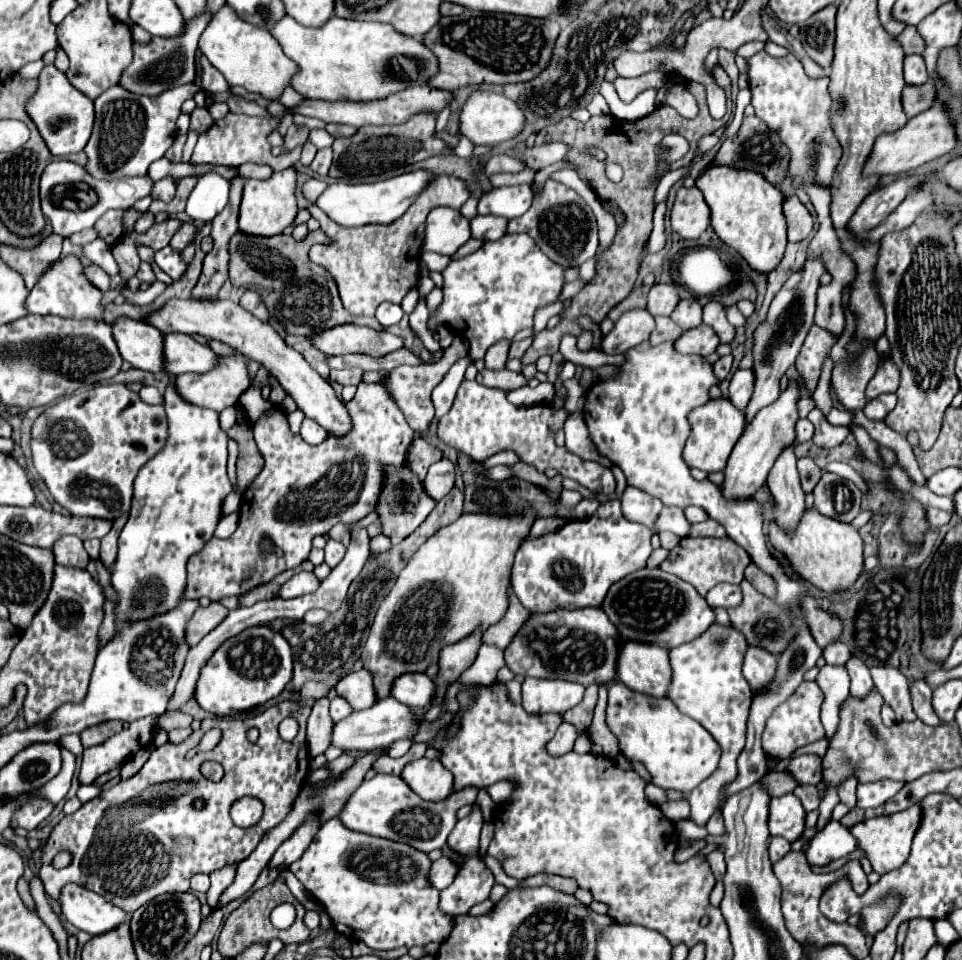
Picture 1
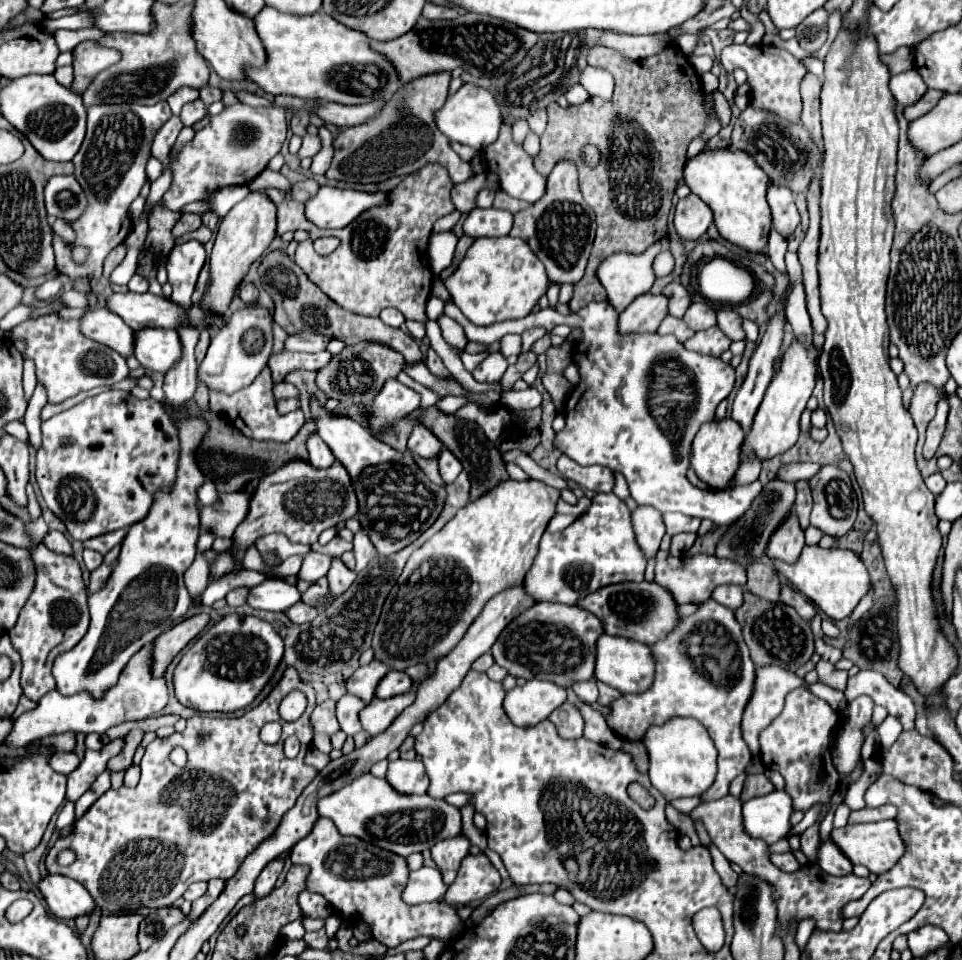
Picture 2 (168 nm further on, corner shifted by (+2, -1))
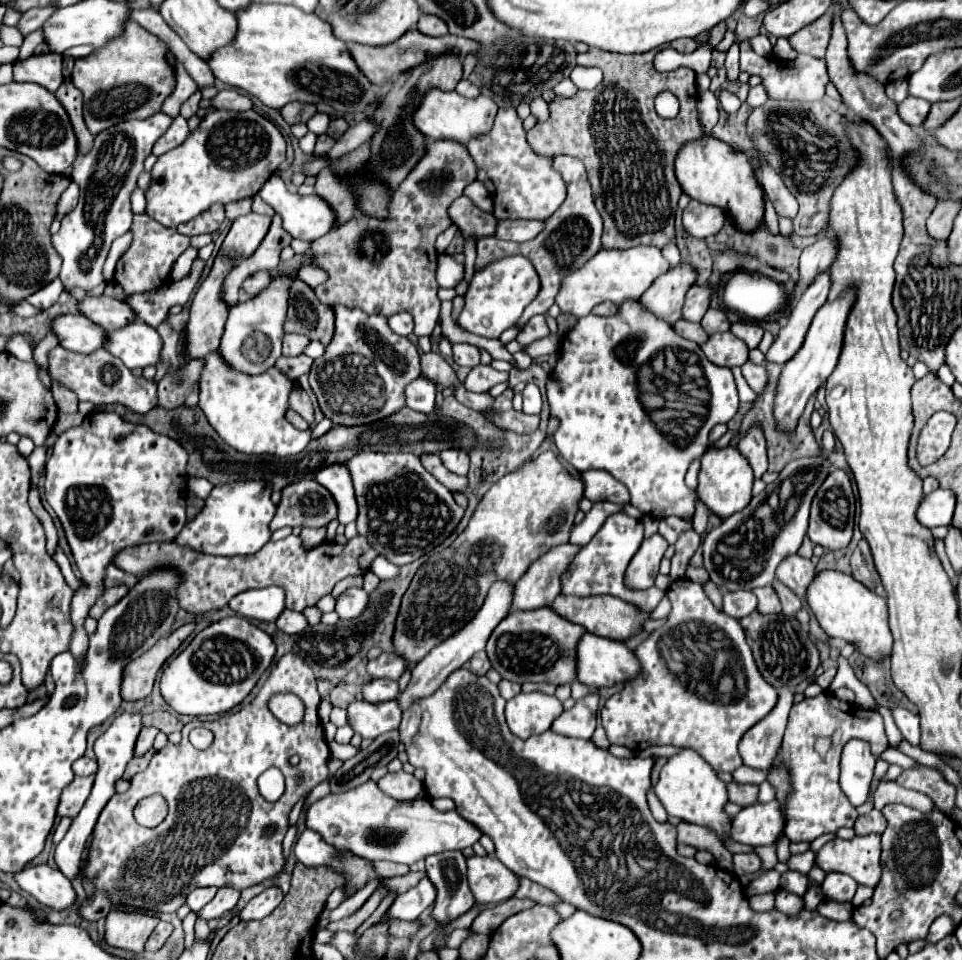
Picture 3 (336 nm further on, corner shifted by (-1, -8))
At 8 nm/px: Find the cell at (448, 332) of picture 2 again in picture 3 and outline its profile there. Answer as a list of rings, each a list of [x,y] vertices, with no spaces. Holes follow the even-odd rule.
[[[467,343],[453,345],[453,361],[457,365],[465,365],[465,367],[479,365],[479,347],[473,347]]]

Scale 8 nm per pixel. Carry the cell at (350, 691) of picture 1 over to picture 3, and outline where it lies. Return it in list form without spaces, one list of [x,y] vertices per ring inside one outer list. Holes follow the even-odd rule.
[[[383,651],[377,659],[371,659],[367,663],[367,671],[373,679],[385,677],[385,679],[397,681],[401,677],[401,673],[405,671],[405,659],[401,659],[401,655],[393,653],[393,651]]]

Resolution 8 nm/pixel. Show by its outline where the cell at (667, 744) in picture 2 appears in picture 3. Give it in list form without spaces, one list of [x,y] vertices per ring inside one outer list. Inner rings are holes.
[[[683,749],[679,755],[671,757],[667,765],[661,769],[659,781],[655,785],[655,793],[659,801],[663,803],[663,807],[667,809],[667,815],[677,817],[685,823],[693,823],[693,825],[711,829],[717,835],[717,839],[723,843],[723,847],[727,847],[732,854],[754,852],[753,846],[739,844],[731,839],[729,835],[731,817],[723,811],[727,805],[725,783],[717,777],[713,767],[705,759],[701,759],[697,751]]]

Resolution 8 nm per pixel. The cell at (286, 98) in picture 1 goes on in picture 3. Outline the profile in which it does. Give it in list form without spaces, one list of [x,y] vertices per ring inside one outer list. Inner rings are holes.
[[[229,89],[229,91],[219,91],[213,99],[201,99],[199,107],[201,109],[229,109],[229,111],[241,109],[245,111],[245,109],[251,109],[253,103],[245,95]]]

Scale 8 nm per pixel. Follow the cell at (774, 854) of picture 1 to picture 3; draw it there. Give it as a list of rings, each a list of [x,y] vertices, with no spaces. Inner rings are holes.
[[[787,871],[787,873],[781,875],[781,887],[803,897],[805,891],[807,891],[807,877],[797,873],[797,871]]]

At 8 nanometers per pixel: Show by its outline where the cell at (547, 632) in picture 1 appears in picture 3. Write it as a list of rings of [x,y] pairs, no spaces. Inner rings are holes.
[[[549,607],[537,611],[515,611],[509,613],[493,631],[487,641],[487,657],[499,675],[513,683],[551,683],[563,685],[575,679],[575,649],[577,641],[585,633],[563,617],[555,615]]]

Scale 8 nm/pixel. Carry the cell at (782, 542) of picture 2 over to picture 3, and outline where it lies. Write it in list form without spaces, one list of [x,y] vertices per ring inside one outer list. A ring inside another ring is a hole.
[[[799,555],[787,557],[777,567],[777,579],[785,583],[797,597],[805,597],[805,591],[813,581],[813,577],[815,577],[815,565]]]

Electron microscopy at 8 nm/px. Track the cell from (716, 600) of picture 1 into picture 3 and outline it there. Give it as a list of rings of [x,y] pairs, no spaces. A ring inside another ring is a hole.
[[[735,591],[723,595],[723,611],[729,617],[743,619],[745,615],[753,613],[757,609],[757,597],[751,591]]]

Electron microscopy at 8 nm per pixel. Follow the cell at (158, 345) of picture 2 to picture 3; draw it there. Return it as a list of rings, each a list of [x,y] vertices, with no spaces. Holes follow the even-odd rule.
[[[133,321],[117,331],[107,331],[103,349],[119,357],[125,363],[125,367],[143,369],[159,361],[161,337],[153,327],[141,321]]]

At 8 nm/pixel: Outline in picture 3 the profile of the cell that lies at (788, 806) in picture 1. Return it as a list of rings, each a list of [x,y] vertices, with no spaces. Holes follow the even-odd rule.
[[[771,801],[771,803],[753,803],[745,809],[741,809],[735,817],[733,817],[733,827],[731,827],[731,837],[737,841],[737,843],[743,843],[743,845],[771,845],[777,841],[777,835],[783,831],[783,815],[781,815],[781,809],[779,809],[779,803],[777,801]]]

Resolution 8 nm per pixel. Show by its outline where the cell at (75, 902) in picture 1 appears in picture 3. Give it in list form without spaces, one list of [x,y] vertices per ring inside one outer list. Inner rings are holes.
[[[37,865],[15,873],[19,887],[49,909],[67,909],[75,903],[71,881],[55,867]]]

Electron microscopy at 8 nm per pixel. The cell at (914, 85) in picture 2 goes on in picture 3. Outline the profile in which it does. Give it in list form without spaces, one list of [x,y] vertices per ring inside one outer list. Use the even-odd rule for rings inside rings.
[[[907,97],[903,103],[899,103],[897,111],[899,111],[899,117],[911,125],[911,127],[921,127],[921,123],[927,119],[929,115],[929,109],[931,109],[931,103],[927,101],[921,101],[921,99],[915,99],[915,97]]]

